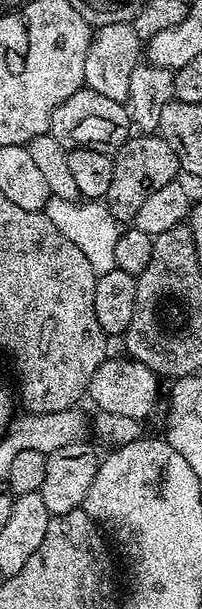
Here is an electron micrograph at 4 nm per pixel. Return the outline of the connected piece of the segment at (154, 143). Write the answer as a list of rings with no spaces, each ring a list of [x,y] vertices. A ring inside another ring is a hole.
[[[132,135],[122,145],[119,152],[113,157],[113,180],[105,198],[107,210],[120,223],[134,222],[137,211],[153,191],[165,187],[165,183],[176,180],[181,170],[177,163],[177,155],[169,143],[165,143],[158,135]]]

